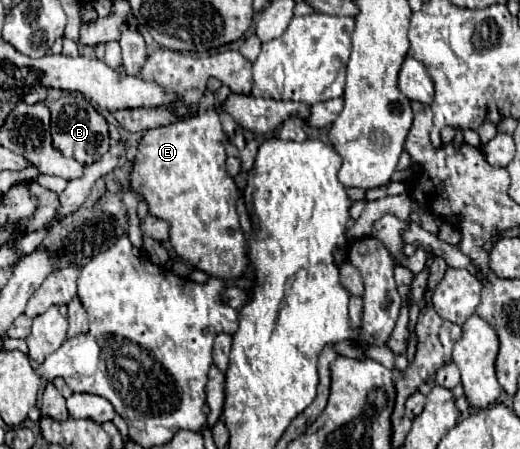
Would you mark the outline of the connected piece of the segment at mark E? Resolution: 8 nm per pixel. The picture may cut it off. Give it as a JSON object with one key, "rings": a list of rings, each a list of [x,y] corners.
{"rings":[[[215,110],[143,132],[131,186],[147,200],[149,214],[171,224],[173,250],[215,278],[239,278],[247,266],[245,236],[235,210],[237,186],[225,172],[225,136]]]}

